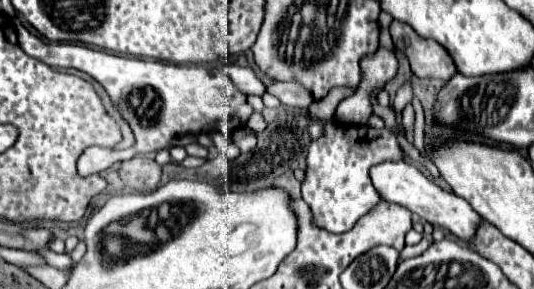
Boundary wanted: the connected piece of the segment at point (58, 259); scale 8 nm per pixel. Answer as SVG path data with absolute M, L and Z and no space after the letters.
M39 250L39 254L43 254L45 260L47 260L47 264L53 266L53 268L57 268L57 270L71 270L75 266L75 262L71 260L69 254L55 254L51 250Z

